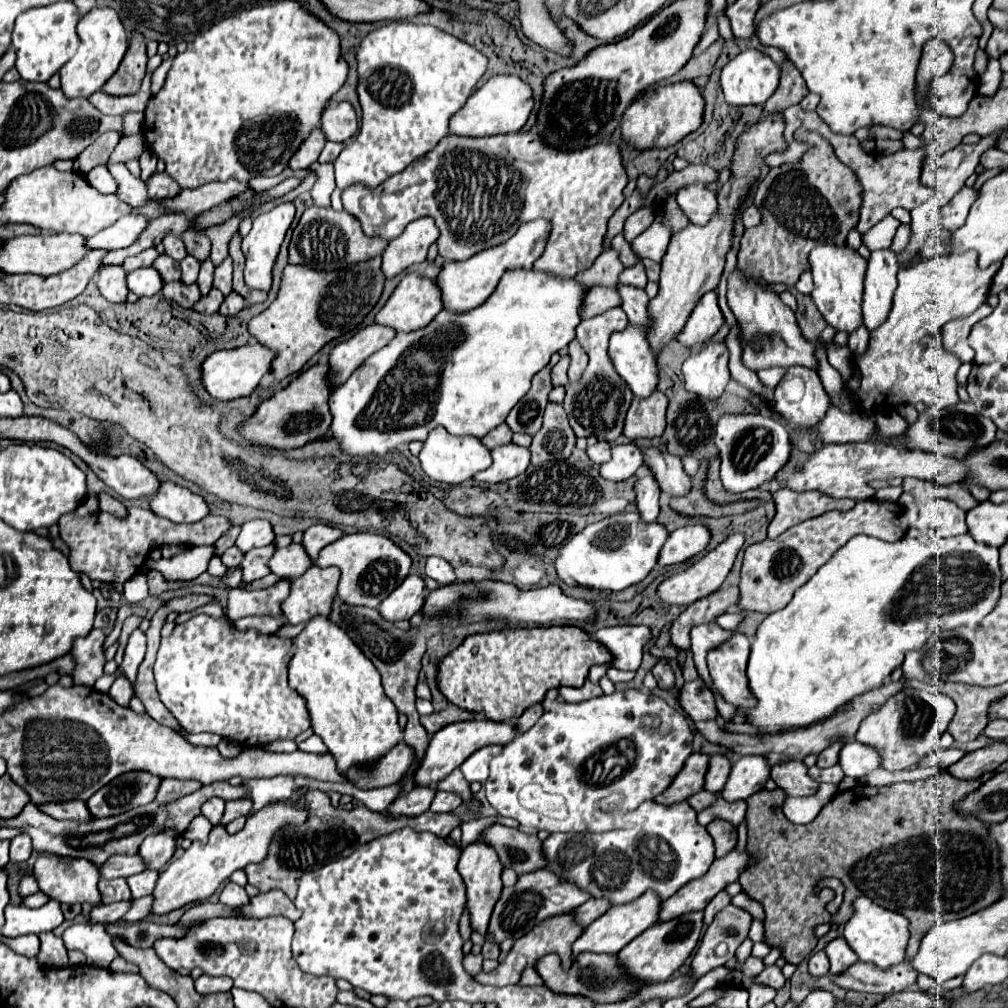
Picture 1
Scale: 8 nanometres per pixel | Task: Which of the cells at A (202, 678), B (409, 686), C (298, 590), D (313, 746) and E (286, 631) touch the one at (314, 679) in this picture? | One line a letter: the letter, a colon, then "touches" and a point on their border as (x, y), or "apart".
A: touches (295, 688)
B: touches (352, 640)
C: touches (315, 616)
D: touches (322, 741)
E: touches (300, 631)

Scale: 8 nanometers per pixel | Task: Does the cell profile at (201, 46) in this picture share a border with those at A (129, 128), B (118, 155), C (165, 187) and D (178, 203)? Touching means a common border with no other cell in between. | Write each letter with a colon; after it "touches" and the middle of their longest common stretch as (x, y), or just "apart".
A: touches (144, 122)
B: touches (144, 140)
C: touches (173, 179)
D: touches (216, 180)

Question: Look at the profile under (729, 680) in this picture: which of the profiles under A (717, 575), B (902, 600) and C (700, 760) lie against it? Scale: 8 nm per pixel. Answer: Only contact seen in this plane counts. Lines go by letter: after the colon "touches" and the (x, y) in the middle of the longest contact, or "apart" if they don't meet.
A: apart
B: touches (747, 680)
C: apart

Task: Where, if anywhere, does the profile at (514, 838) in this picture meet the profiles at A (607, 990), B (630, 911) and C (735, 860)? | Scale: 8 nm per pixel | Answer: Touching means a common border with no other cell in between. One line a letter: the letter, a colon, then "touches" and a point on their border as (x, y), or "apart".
A: apart
B: apart
C: apart

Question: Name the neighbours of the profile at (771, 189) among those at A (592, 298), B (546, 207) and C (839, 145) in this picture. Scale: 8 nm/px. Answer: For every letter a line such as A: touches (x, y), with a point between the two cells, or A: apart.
A: apart
B: apart
C: touches (834, 154)

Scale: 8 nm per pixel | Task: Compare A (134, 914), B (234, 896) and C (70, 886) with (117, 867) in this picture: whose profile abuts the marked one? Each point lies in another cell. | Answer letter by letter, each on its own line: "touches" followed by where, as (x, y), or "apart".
A: apart
B: apart
C: touches (99, 872)

